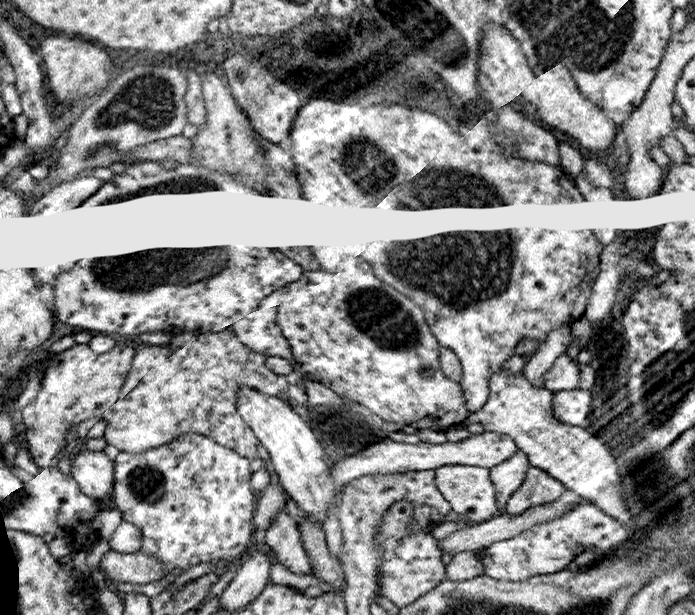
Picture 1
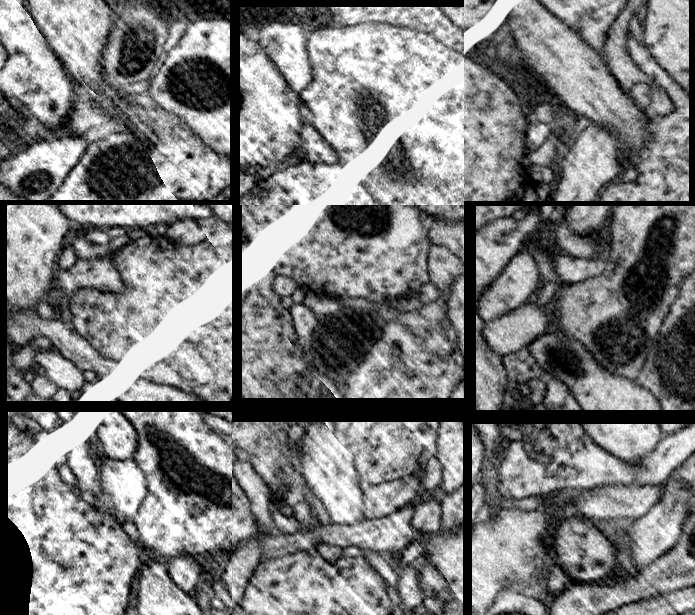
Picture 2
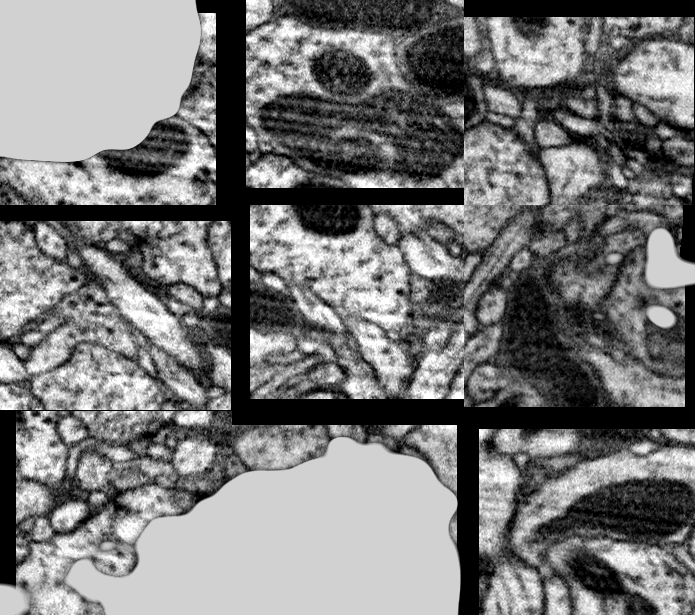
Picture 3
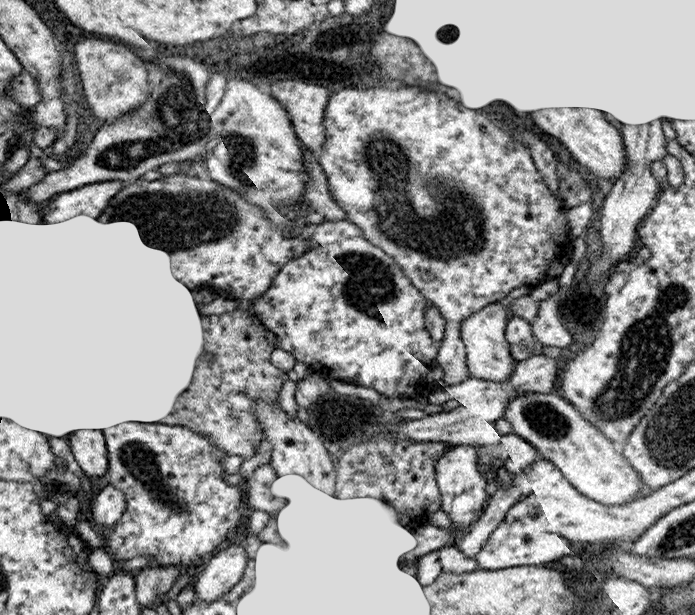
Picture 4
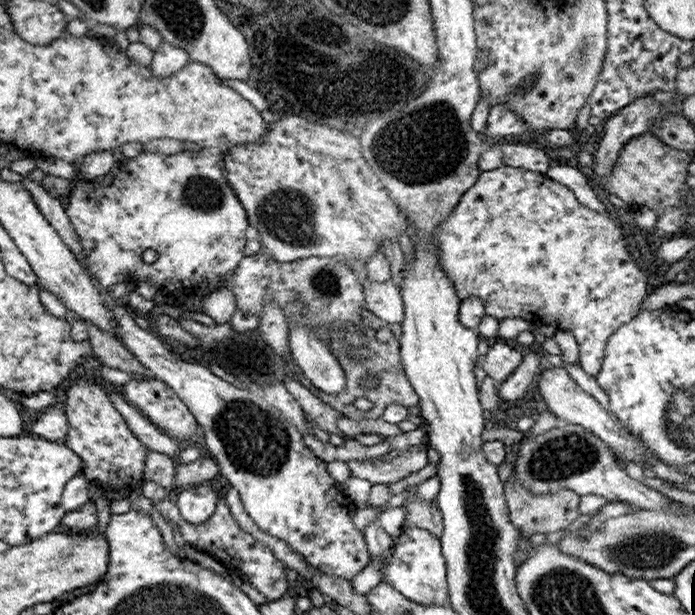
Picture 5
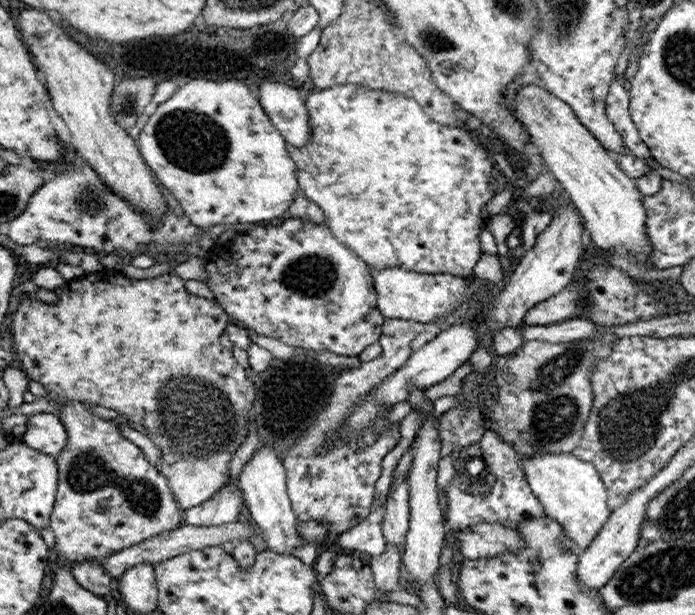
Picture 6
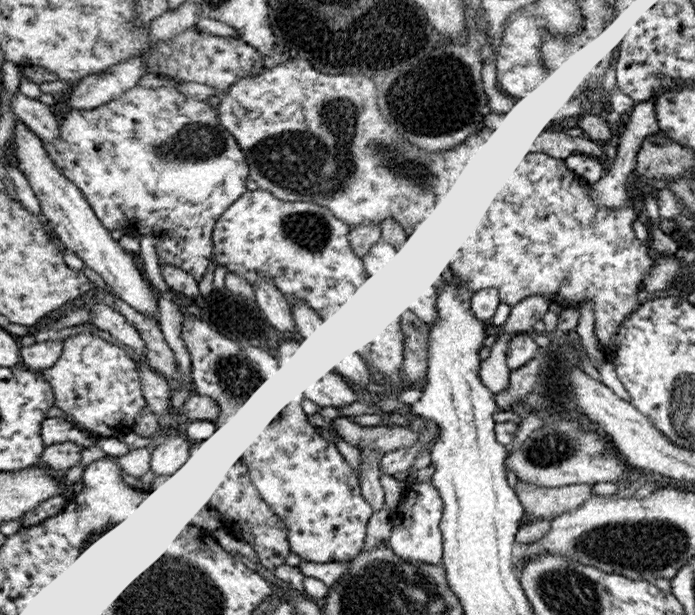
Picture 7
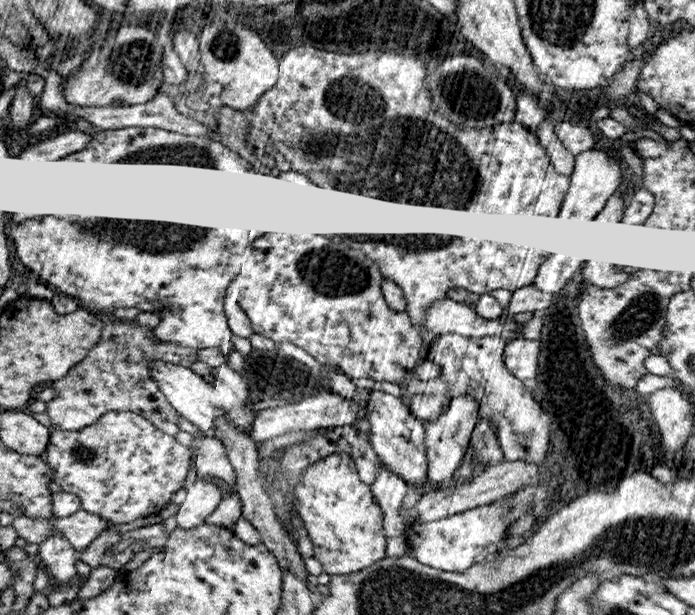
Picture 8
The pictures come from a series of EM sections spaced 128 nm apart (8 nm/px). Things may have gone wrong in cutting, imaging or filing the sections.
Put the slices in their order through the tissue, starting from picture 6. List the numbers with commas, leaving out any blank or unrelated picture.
6, 2, 4, 1, 8, 3, 7, 5

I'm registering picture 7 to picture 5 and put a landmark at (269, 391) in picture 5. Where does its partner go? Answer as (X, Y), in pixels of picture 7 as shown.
(257, 334)

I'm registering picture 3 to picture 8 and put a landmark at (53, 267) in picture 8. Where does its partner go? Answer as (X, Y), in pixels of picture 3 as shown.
(17, 194)

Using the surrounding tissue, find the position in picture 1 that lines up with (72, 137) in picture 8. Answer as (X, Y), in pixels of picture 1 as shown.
(94, 179)

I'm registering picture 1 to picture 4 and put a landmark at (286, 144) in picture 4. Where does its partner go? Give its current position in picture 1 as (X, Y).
(267, 154)

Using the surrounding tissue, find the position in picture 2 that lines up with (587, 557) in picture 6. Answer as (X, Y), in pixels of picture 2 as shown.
(655, 507)

